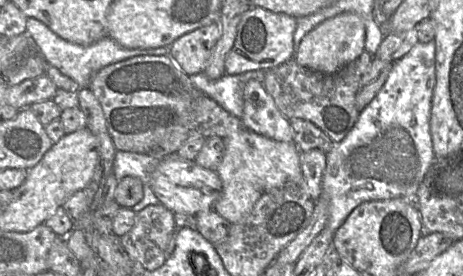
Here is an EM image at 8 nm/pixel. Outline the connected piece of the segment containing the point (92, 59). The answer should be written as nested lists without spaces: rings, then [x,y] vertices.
[[[30,17],[27,19],[26,33],[34,39],[48,65],[57,68],[63,75],[71,78],[76,88],[88,88],[92,77],[102,68],[110,64],[135,56],[162,56],[169,54],[169,47],[128,49],[118,44],[110,37],[104,37],[88,46],[74,44],[59,37],[41,21]]]

